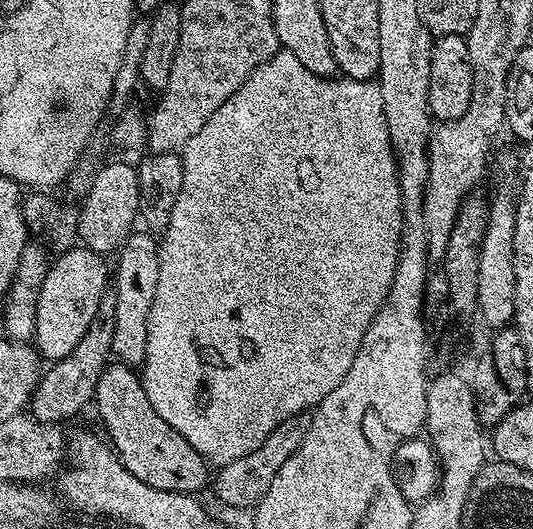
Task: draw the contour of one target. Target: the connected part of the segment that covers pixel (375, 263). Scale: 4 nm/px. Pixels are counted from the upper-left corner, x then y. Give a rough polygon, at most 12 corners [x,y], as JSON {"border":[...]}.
{"border":[[278,52],[188,139],[140,376],[207,462],[396,271],[373,80]]}

